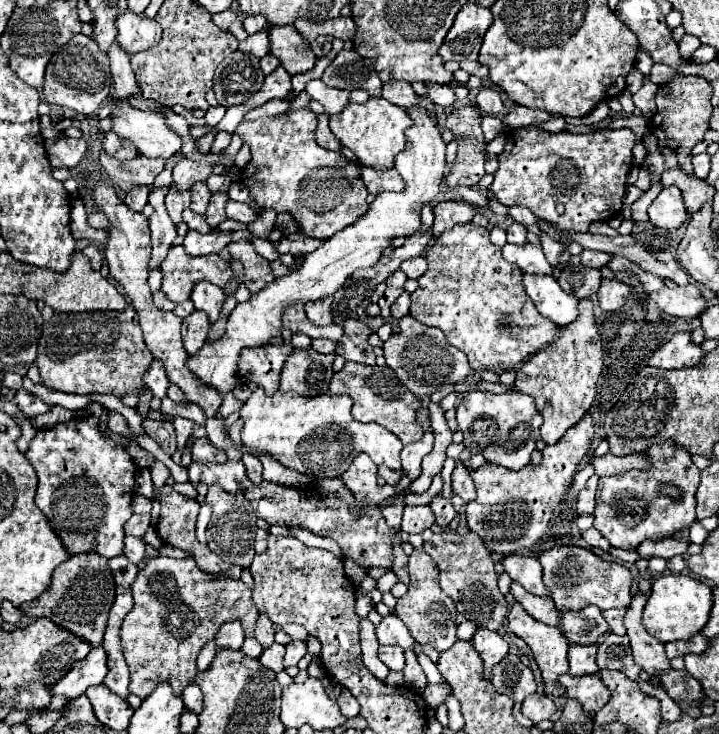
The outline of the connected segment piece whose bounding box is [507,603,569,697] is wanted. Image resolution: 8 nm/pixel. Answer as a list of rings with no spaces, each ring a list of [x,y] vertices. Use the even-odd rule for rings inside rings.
[[[519,603],[513,605],[511,613],[509,613],[509,631],[513,631],[517,637],[521,637],[533,651],[533,657],[541,669],[541,675],[543,675],[543,683],[545,683],[545,693],[547,695],[553,695],[553,697],[561,697],[565,695],[565,689],[561,683],[557,683],[557,677],[561,673],[567,673],[569,671],[569,663],[567,663],[567,649],[569,649],[569,643],[565,637],[559,635],[559,629],[557,627],[549,627],[545,623],[539,623],[537,619],[533,619]]]

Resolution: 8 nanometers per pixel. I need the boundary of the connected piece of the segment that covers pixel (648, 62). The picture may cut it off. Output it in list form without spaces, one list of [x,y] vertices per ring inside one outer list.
[[[639,49],[639,51],[637,51],[637,65],[635,65],[635,67],[637,67],[643,75],[649,77],[651,65],[653,65],[653,59],[651,59],[645,51],[641,51],[641,49]]]

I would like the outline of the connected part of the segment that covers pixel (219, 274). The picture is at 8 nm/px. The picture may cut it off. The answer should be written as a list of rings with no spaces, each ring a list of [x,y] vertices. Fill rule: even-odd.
[[[181,245],[169,249],[165,261],[161,263],[161,273],[161,289],[173,303],[183,303],[189,299],[193,285],[199,281],[209,281],[225,289],[225,285],[233,279],[229,261],[221,259],[219,253],[211,253],[207,257],[191,257]]]

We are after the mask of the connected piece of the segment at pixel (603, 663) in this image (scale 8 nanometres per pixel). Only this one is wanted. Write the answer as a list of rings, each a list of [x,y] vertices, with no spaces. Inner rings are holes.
[[[609,633],[607,637],[603,637],[599,641],[599,649],[597,649],[597,667],[599,669],[611,669],[611,671],[623,671],[629,679],[639,681],[639,665],[635,665],[633,657],[631,657],[631,647],[627,641],[627,635],[619,637]]]

